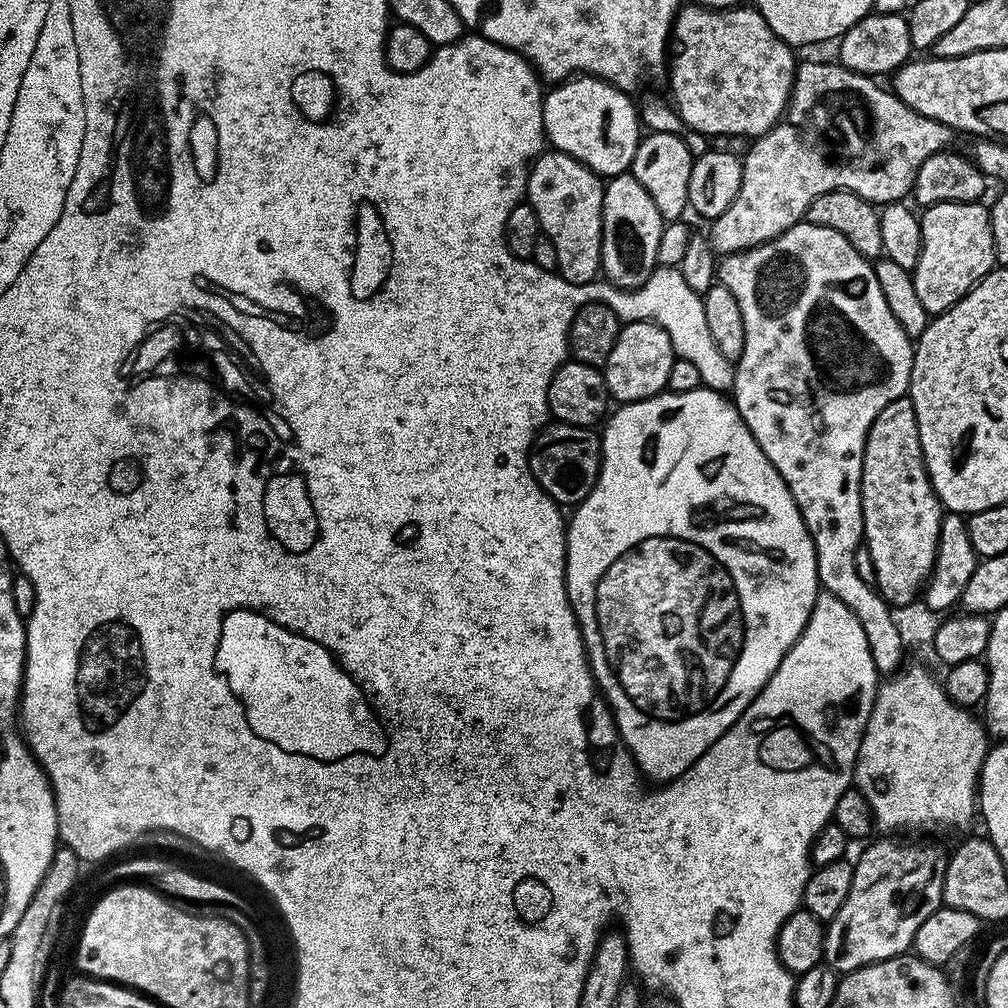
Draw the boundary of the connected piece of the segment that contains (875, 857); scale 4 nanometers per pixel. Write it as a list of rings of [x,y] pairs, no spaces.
[[[892,836],[879,837],[880,840],[874,842],[871,841],[866,847],[868,847],[860,856],[859,860],[855,861],[853,868],[854,879],[851,882],[850,892],[846,896],[846,901],[842,904],[838,914],[834,916],[832,920],[827,923],[824,935],[824,959],[823,961],[829,967],[834,969],[838,974],[847,974],[853,972],[854,969],[864,968],[868,964],[873,964],[875,961],[888,960],[891,957],[903,955],[911,949],[914,934],[918,932],[919,926],[925,922],[926,918],[930,918],[930,914],[934,910],[938,910],[942,906],[944,898],[944,876],[945,868],[948,865],[949,851],[945,848],[935,848],[932,844],[910,844],[908,842],[902,842],[900,838]]]

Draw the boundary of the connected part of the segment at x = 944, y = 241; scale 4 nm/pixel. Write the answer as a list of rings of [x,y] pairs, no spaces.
[[[946,202],[945,204],[930,204],[923,209],[920,216],[920,229],[922,230],[922,250],[920,251],[920,257],[916,263],[915,268],[911,269],[911,275],[913,278],[914,289],[918,292],[918,299],[922,306],[928,311],[929,314],[939,314],[944,312],[950,306],[954,306],[961,300],[962,297],[972,289],[974,285],[980,281],[987,272],[992,271],[997,267],[996,251],[994,250],[994,234],[990,230],[990,218],[988,217],[989,209],[983,208],[983,203],[973,202],[971,204],[955,204],[954,202]]]

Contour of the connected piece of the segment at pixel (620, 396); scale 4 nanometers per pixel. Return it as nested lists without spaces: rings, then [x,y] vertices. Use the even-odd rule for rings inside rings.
[[[650,320],[625,323],[602,369],[609,397],[616,402],[631,402],[659,396],[667,389],[670,366],[674,366],[677,358],[670,334],[664,328]]]

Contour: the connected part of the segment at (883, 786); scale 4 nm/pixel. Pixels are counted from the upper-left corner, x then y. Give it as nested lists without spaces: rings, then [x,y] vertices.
[[[909,663],[903,670],[897,670],[887,677],[888,680],[876,689],[876,701],[870,710],[870,718],[866,722],[866,730],[862,734],[860,749],[856,755],[856,771],[854,773],[855,787],[866,798],[866,802],[872,811],[872,818],[877,829],[881,833],[896,834],[899,828],[925,828],[932,832],[936,824],[940,828],[964,828],[971,822],[972,816],[978,812],[978,785],[980,782],[980,767],[984,765],[984,758],[990,747],[990,737],[981,721],[972,717],[973,713],[966,708],[960,708],[953,700],[944,693],[944,685],[939,679],[936,680],[920,664]]]

